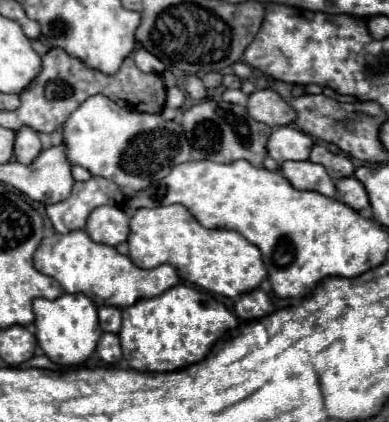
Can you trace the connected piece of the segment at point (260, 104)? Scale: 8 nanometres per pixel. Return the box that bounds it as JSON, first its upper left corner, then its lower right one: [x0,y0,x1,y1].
[247,89,297,125]

